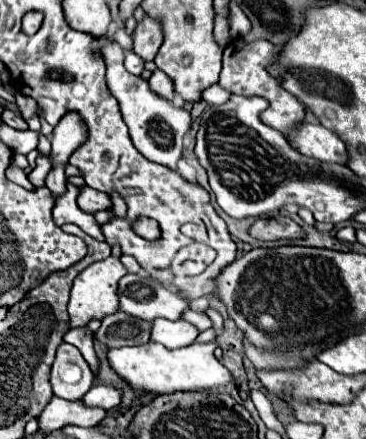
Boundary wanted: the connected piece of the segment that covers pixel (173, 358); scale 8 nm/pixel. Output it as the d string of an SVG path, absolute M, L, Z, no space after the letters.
M146 342L140 346L112 348L108 350L108 362L112 370L130 384L136 394L172 394L178 390L212 390L234 382L232 372L214 356L216 344L190 344L178 350L168 350L162 344Z

